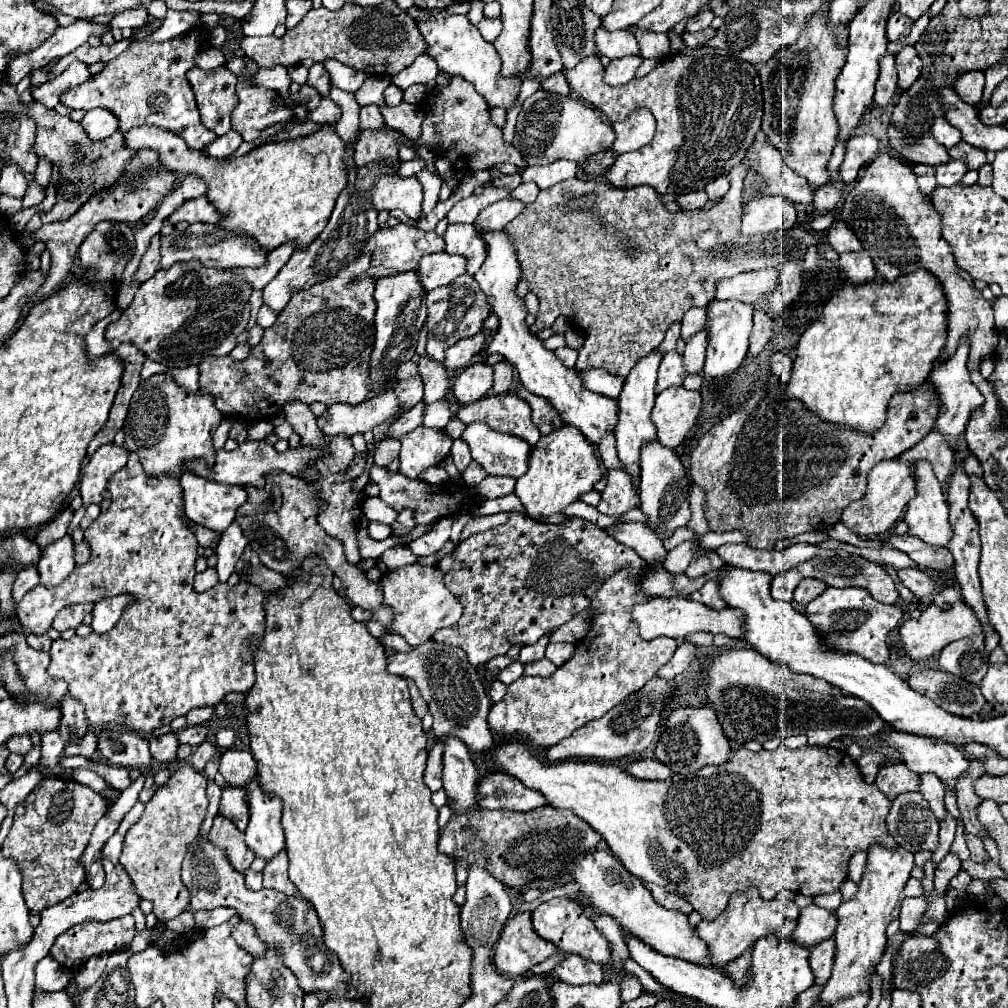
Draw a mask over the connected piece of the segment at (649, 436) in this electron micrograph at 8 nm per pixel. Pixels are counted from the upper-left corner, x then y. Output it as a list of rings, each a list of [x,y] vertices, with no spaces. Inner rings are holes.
[[[655,351],[649,353],[647,357],[643,357],[631,369],[631,373],[625,377],[623,391],[617,399],[617,405],[619,405],[619,419],[617,419],[617,425],[615,425],[617,453],[619,453],[619,461],[623,463],[625,471],[631,477],[633,489],[639,489],[639,473],[641,473],[639,453],[641,453],[641,447],[651,443],[651,441],[657,441],[657,431],[655,431],[655,425],[651,423],[651,409],[653,409],[653,403],[655,403],[655,381],[657,381],[659,363],[661,363],[661,355],[655,353]]]

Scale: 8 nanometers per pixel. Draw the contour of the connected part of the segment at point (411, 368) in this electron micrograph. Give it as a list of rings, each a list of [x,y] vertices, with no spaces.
[[[405,363],[405,367],[399,367],[399,369],[397,369],[397,379],[399,379],[400,381],[413,379],[413,377],[421,379],[419,367],[417,367],[415,363]]]

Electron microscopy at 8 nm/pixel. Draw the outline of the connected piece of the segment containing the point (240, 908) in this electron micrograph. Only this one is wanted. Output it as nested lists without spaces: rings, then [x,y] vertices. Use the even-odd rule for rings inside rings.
[[[201,835],[191,843],[191,849],[185,855],[183,861],[183,883],[191,889],[191,911],[185,911],[177,915],[175,919],[165,923],[165,929],[177,933],[185,933],[187,927],[195,927],[193,913],[201,909],[215,909],[215,907],[231,907],[239,913],[239,917],[247,923],[251,923],[257,931],[257,937],[267,943],[271,949],[277,951],[283,965],[291,971],[295,971],[295,977],[299,979],[299,987],[309,991],[333,991],[343,993],[347,991],[347,975],[339,967],[339,959],[327,951],[325,943],[321,941],[321,927],[319,917],[315,915],[315,909],[307,905],[307,901],[299,895],[287,897],[275,889],[261,889],[261,891],[249,891],[245,887],[243,875],[233,871],[233,867],[227,863],[227,857],[217,847],[211,847],[207,839]]]

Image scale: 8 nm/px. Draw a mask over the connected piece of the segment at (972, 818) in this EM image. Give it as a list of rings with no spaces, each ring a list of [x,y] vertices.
[[[971,761],[971,771],[967,771],[967,775],[963,779],[959,779],[959,787],[957,787],[957,805],[961,811],[961,819],[965,823],[965,831],[977,837],[991,837],[991,833],[987,831],[987,827],[983,827],[977,819],[977,809],[981,799],[975,795],[975,779],[979,779],[983,775],[983,765]]]

